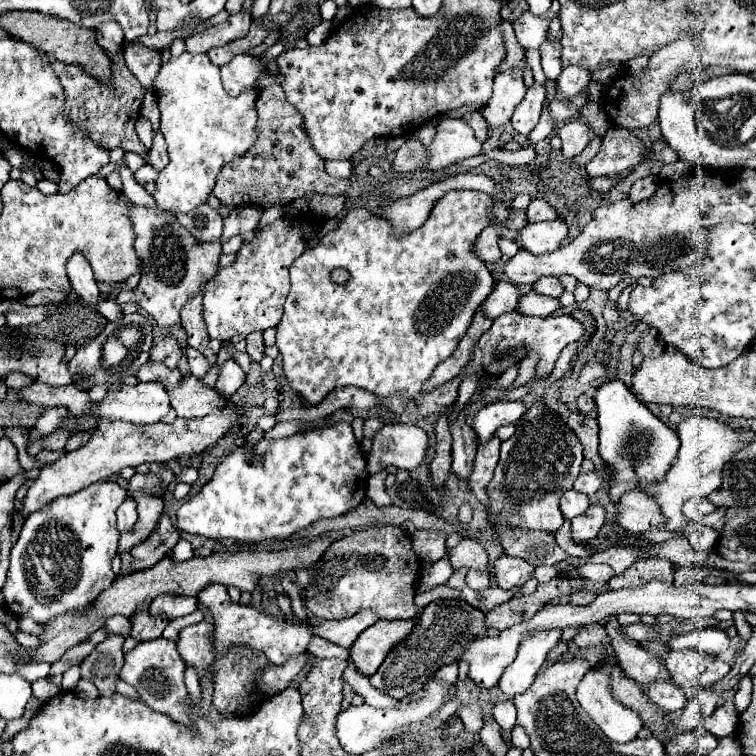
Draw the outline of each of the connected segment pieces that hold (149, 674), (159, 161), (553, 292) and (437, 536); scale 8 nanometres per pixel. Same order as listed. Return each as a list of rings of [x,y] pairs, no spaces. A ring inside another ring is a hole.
[[[158,637],[152,641],[142,641],[142,645],[136,645],[132,651],[126,653],[120,679],[132,685],[148,707],[170,715],[174,721],[190,725],[190,715],[188,715],[188,709],[184,707],[184,697],[188,693],[184,685],[184,669],[186,669],[186,663],[178,653],[176,643],[170,639]]]
[[[156,133],[154,137],[154,145],[150,149],[150,155],[148,155],[148,163],[156,169],[156,171],[162,171],[166,165],[168,165],[168,155],[166,155],[166,141],[162,137],[162,133]]]
[[[540,277],[534,283],[534,291],[542,293],[542,295],[548,295],[548,297],[560,297],[562,291],[564,291],[564,287],[558,281],[558,277]]]
[[[416,531],[412,535],[412,547],[424,563],[434,563],[446,551],[446,537],[436,531]]]

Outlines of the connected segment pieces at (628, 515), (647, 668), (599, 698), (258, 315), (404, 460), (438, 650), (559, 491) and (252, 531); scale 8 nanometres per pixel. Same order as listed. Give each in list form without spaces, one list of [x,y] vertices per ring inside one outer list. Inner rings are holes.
[[[632,489],[622,495],[618,523],[622,529],[630,533],[654,531],[664,525],[664,515],[660,515],[660,507],[640,489]]]
[[[610,619],[606,625],[606,631],[612,639],[616,659],[620,661],[620,667],[626,671],[626,675],[638,683],[656,683],[656,681],[670,681],[670,673],[664,667],[664,663],[652,655],[650,651],[644,651],[640,645],[634,645],[634,649],[628,649],[626,639],[622,639],[622,633],[618,631],[618,621]]]
[[[594,669],[582,679],[576,697],[590,719],[612,741],[626,743],[638,735],[642,727],[640,715],[612,697],[608,687],[608,673],[604,673],[602,669]]]
[[[280,217],[270,227],[258,229],[256,237],[250,243],[242,245],[238,259],[230,267],[220,269],[206,283],[202,317],[212,339],[230,341],[234,335],[266,331],[280,323],[284,301],[290,289],[288,269],[292,261],[304,253],[308,241],[316,235],[316,231],[302,231],[302,225],[306,221],[306,217]]]
[[[392,423],[384,425],[372,439],[372,451],[368,455],[368,473],[374,475],[382,471],[386,465],[394,465],[396,469],[416,469],[428,451],[428,435],[424,429],[416,425],[402,425],[402,423]]]
[[[456,599],[434,601],[418,615],[418,619],[420,621],[414,631],[388,653],[380,669],[370,677],[370,685],[374,689],[392,695],[394,699],[402,699],[408,693],[422,689],[424,681],[428,681],[442,665],[454,663],[456,657],[460,657],[462,645],[468,637],[484,637],[492,633],[492,629],[486,627],[482,611]]]
[[[538,399],[518,421],[516,433],[502,441],[500,463],[496,467],[494,479],[488,485],[488,495],[492,499],[488,519],[494,527],[514,525],[536,531],[558,531],[564,523],[564,515],[558,507],[560,497],[572,489],[582,463],[582,445],[556,417],[548,411],[542,399]]]
[[[336,423],[320,431],[304,431],[284,439],[262,439],[236,447],[216,467],[210,481],[196,497],[184,501],[178,509],[176,527],[186,533],[210,539],[236,539],[238,543],[258,543],[264,539],[282,539],[310,527],[324,517],[338,517],[356,509],[366,499],[366,456],[352,435],[350,423]]]

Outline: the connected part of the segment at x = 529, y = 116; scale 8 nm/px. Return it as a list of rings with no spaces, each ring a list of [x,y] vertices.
[[[534,83],[532,87],[528,87],[525,97],[518,105],[514,117],[512,117],[512,127],[522,133],[528,135],[538,119],[540,119],[540,111],[542,111],[542,103],[544,103],[544,87],[538,83]]]

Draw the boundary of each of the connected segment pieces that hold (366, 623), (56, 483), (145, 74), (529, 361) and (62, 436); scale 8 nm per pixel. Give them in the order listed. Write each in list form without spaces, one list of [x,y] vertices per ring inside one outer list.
[[[364,609],[352,617],[346,617],[346,619],[340,619],[340,621],[322,621],[322,623],[310,623],[310,621],[304,621],[304,625],[308,625],[312,629],[314,635],[326,639],[326,641],[332,641],[344,649],[350,649],[352,643],[358,639],[358,635],[368,629],[370,625],[374,625],[380,617],[370,611],[370,609]]]
[[[226,405],[222,409],[216,409],[214,413],[202,417],[202,419],[180,419],[172,425],[166,423],[154,423],[154,425],[132,425],[126,421],[98,421],[98,427],[90,441],[70,453],[64,453],[58,461],[42,467],[38,479],[30,485],[26,499],[22,501],[22,515],[30,515],[38,509],[42,509],[46,503],[60,495],[76,493],[96,481],[102,481],[114,473],[120,473],[124,467],[138,467],[148,461],[166,463],[184,455],[198,455],[212,443],[224,437],[232,429],[234,423],[242,421],[242,411],[236,405]]]
[[[126,43],[124,45],[124,59],[126,67],[136,75],[146,91],[152,91],[152,81],[160,69],[160,53],[158,49],[144,47],[140,43]]]
[[[535,355],[522,359],[522,363],[518,365],[518,377],[516,377],[516,381],[512,383],[512,389],[514,389],[514,387],[520,387],[520,385],[526,385],[526,383],[532,379],[532,375],[534,375],[534,365],[536,365],[537,361],[538,357]]]
[[[58,429],[58,431],[54,431],[52,435],[46,437],[46,447],[44,447],[44,449],[50,449],[50,451],[64,449],[66,441],[68,441],[72,435],[74,435],[74,433],[68,433],[68,429]]]

